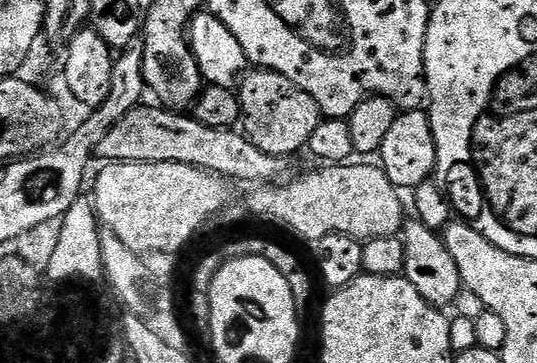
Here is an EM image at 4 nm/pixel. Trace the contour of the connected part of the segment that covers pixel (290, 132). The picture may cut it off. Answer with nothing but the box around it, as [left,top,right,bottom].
[239,69,323,158]

